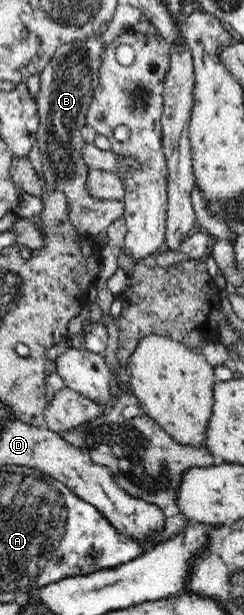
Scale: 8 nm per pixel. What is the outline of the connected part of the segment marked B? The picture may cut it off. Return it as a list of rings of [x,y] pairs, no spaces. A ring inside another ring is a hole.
[[[103,32],[88,36],[84,42],[74,40],[60,46],[40,74],[37,94],[40,126],[35,144],[41,154],[45,182],[65,196],[68,222],[85,239],[102,234],[116,218],[123,217],[123,200],[103,199],[90,193],[89,166],[82,157],[86,141],[82,139],[81,130],[88,125],[86,117],[94,89],[100,82],[102,56],[106,49]]]

